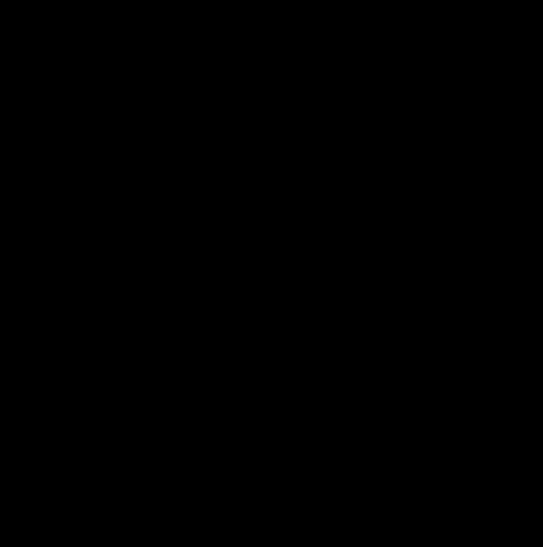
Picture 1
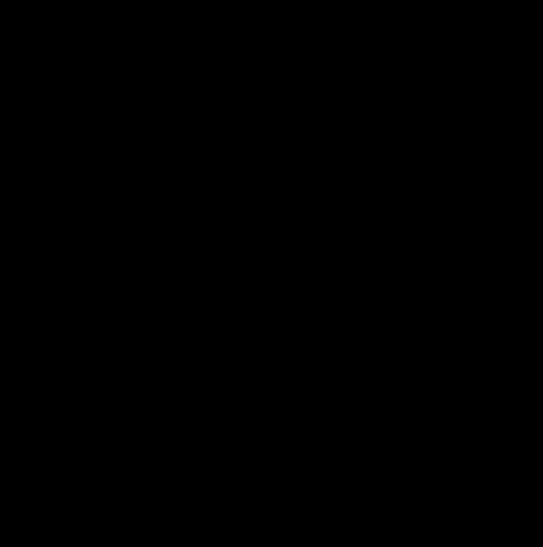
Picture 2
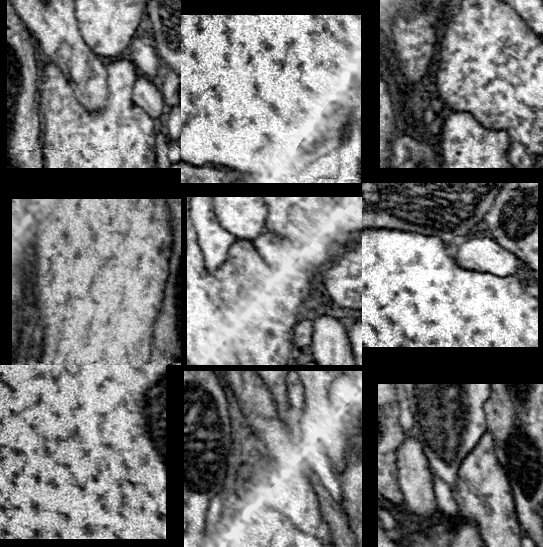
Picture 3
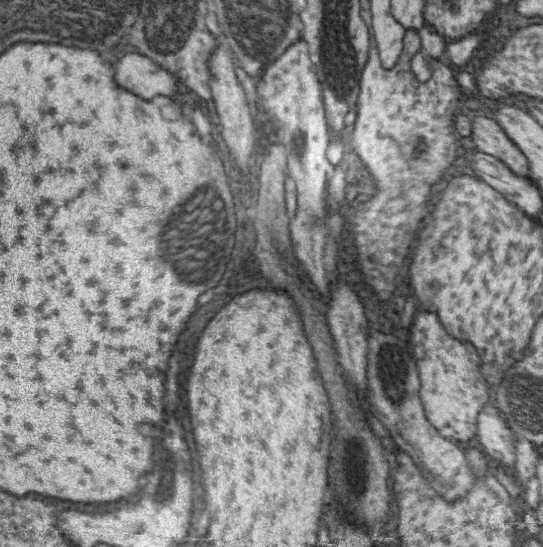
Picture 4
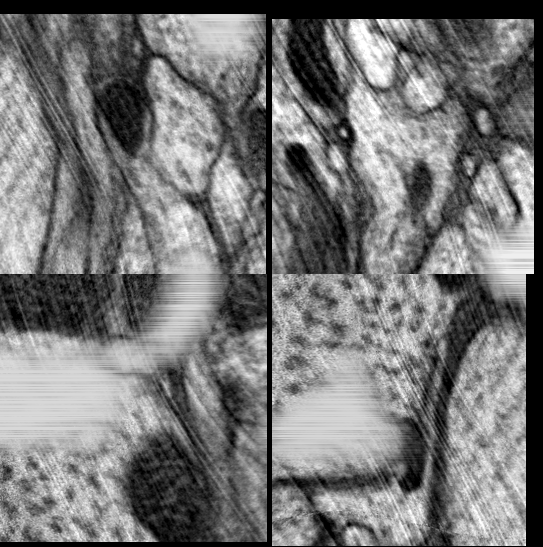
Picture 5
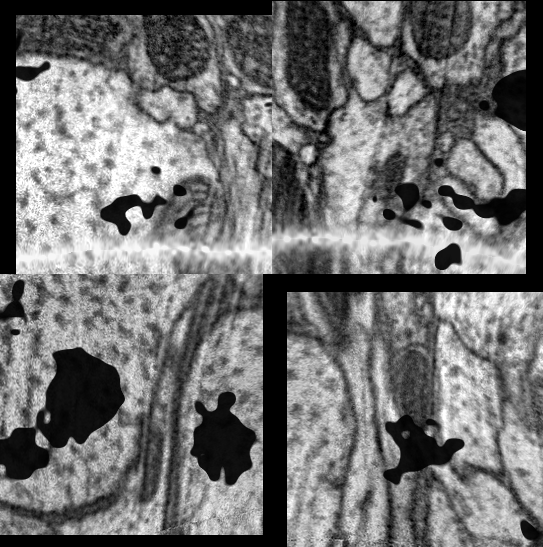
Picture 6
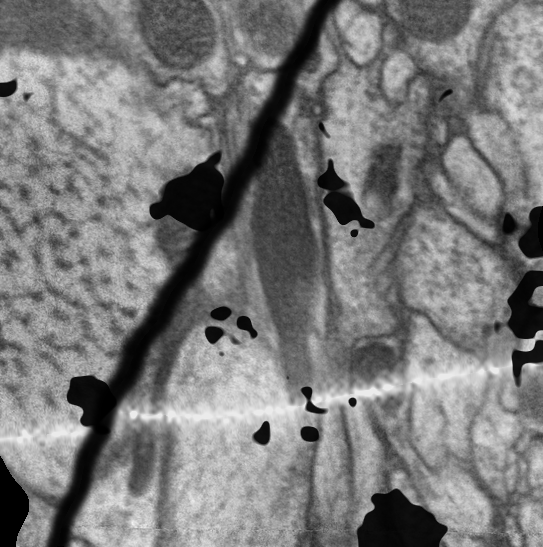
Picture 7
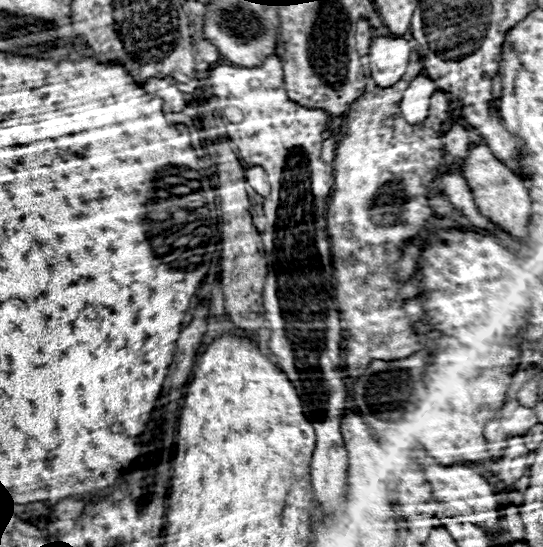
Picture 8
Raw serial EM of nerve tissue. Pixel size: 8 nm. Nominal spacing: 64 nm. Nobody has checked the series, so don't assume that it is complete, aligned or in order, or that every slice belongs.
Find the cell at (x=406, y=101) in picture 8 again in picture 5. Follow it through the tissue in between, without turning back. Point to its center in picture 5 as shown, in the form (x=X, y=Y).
(x=428, y=86)

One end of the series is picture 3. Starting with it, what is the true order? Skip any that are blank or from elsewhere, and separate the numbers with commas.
3, 4, 5, 6, 7, 8

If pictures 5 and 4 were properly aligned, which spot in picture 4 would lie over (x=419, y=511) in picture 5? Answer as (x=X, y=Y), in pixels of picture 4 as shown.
(x=172, y=523)

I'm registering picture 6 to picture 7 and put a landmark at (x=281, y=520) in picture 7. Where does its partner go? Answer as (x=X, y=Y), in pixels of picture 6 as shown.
(x=309, y=529)

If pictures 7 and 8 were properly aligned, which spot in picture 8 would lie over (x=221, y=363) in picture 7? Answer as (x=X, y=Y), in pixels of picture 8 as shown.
(x=239, y=369)

